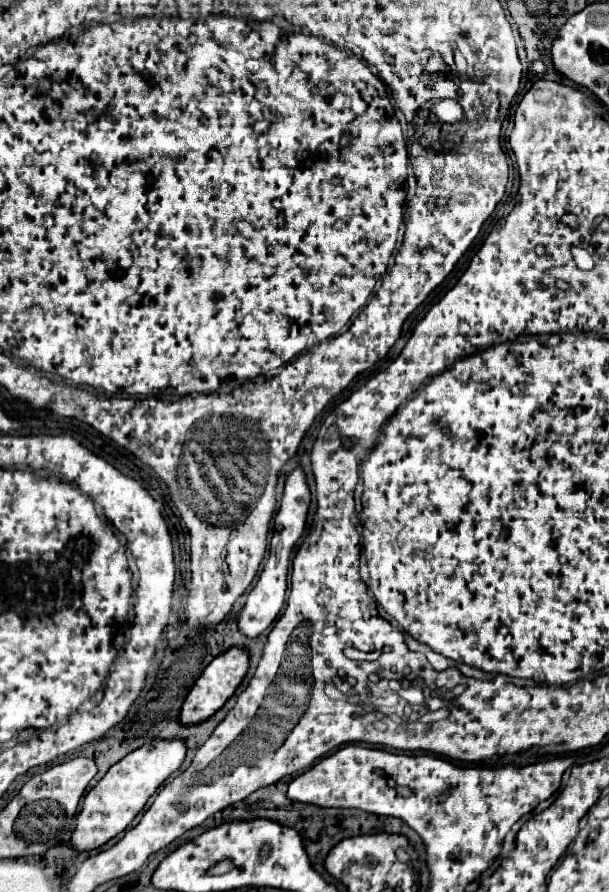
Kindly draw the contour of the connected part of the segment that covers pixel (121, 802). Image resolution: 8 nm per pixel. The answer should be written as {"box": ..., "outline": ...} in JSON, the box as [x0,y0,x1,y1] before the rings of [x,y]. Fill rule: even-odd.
{"box":[71,739,187,851],"outline":[[[169,739],[169,741],[157,741],[155,745],[143,745],[129,755],[125,755],[121,761],[117,761],[107,775],[85,795],[85,803],[81,813],[75,821],[75,831],[71,837],[71,845],[77,851],[89,851],[95,847],[101,847],[121,831],[137,817],[137,813],[145,807],[147,799],[165,783],[167,777],[171,777],[181,763],[185,761],[187,745],[181,739]]]}

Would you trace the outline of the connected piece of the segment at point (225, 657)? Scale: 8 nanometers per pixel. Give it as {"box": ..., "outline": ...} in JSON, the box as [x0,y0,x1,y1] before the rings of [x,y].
{"box":[181,647,249,725],"outline":[[[231,647],[225,653],[221,653],[219,657],[215,657],[207,665],[207,669],[201,673],[201,677],[195,681],[193,689],[189,691],[189,695],[181,707],[181,721],[185,725],[199,723],[199,721],[205,721],[207,717],[211,717],[215,711],[219,711],[225,705],[225,701],[235,693],[235,689],[247,675],[247,669],[249,669],[249,653],[243,647]]]}

